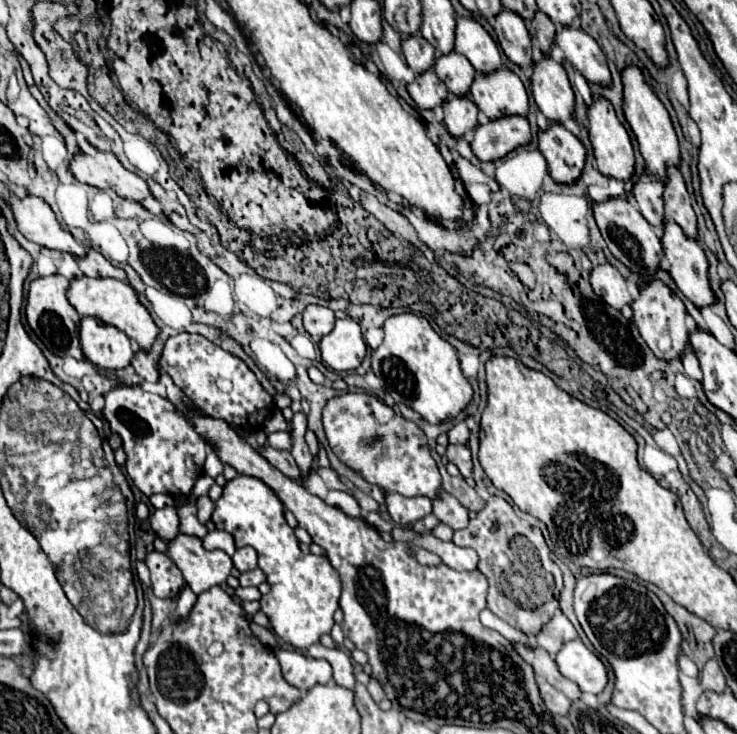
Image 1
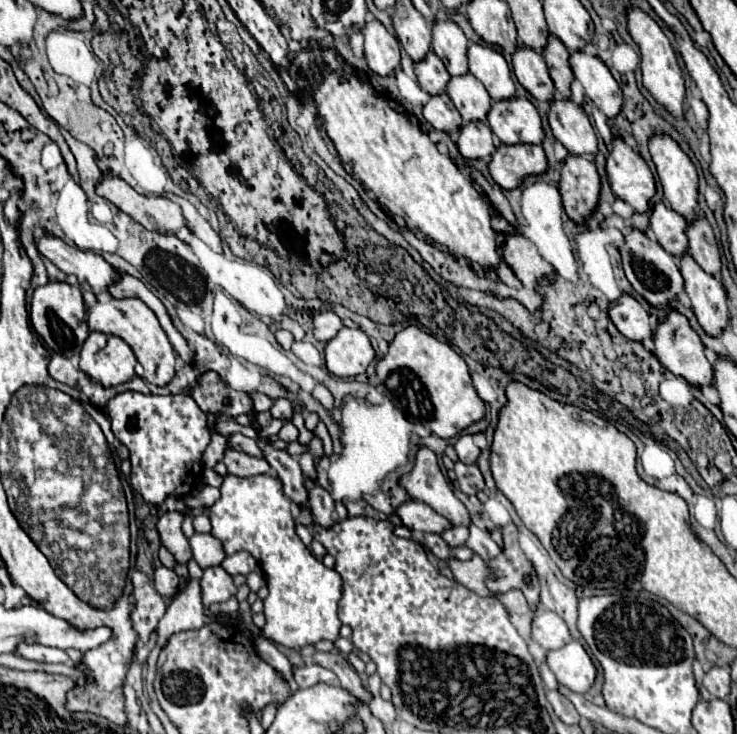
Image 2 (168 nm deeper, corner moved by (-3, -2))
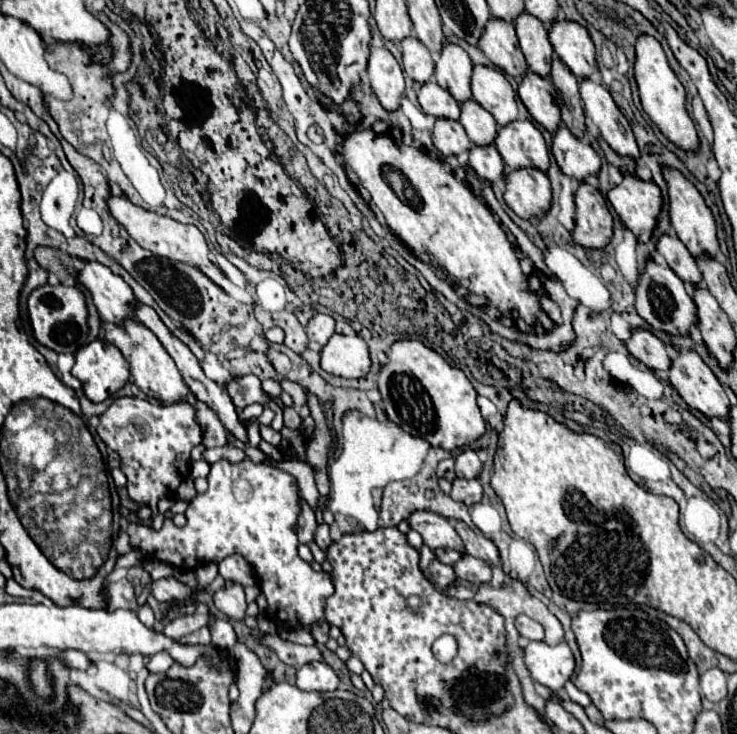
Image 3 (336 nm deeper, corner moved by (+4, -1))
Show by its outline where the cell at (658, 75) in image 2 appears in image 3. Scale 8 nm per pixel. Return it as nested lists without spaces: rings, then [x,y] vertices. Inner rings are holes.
[[[640,37],[636,43],[636,65],[634,65],[634,75],[640,91],[640,101],[646,111],[646,115],[652,119],[652,123],[662,131],[662,135],[674,143],[678,149],[692,153],[698,151],[698,135],[692,119],[686,113],[686,91],[674,71],[670,69],[666,55],[660,47],[660,43],[654,37]]]

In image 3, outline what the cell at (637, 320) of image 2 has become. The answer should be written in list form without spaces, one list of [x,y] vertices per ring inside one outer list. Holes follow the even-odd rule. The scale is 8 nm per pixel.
[[[632,329],[632,337],[626,343],[626,349],[652,371],[668,371],[670,369],[672,361],[666,353],[664,343],[650,331]]]

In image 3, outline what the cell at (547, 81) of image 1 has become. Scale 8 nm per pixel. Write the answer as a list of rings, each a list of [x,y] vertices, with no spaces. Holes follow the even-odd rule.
[[[560,127],[554,133],[552,155],[562,173],[570,179],[576,179],[578,183],[586,181],[590,175],[598,175],[602,167],[596,151],[590,145],[584,145],[580,139],[576,139],[566,127]]]

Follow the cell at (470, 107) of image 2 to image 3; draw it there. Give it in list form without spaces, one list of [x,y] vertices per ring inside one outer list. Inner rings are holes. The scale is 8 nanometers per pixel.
[[[468,101],[468,105],[460,105],[460,109],[462,109],[460,123],[466,129],[470,141],[478,147],[494,145],[498,133],[494,117],[486,109],[480,109],[476,101]]]

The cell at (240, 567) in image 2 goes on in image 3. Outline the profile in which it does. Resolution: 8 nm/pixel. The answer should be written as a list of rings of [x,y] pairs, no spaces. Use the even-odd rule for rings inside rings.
[[[230,555],[226,557],[224,561],[218,563],[218,569],[220,569],[220,575],[226,579],[226,581],[232,581],[232,583],[240,583],[240,585],[254,585],[254,573],[252,573],[252,567],[248,565],[248,561],[244,561],[244,557],[240,555]]]

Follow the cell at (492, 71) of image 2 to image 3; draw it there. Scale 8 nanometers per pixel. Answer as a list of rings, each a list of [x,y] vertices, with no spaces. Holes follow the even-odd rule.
[[[476,65],[472,73],[472,97],[482,105],[500,127],[518,119],[514,89],[502,71]]]

